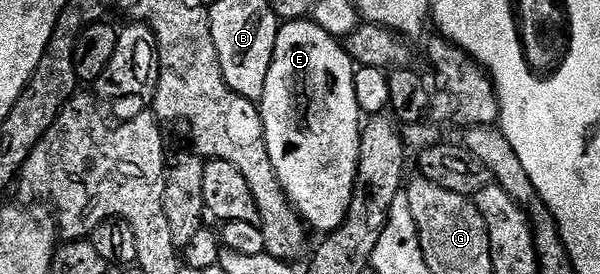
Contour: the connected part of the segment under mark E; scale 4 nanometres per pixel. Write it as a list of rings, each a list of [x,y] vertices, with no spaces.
[[[287,20],[280,25],[273,60],[269,64],[269,76],[265,76],[265,92],[257,105],[275,177],[286,190],[288,201],[312,231],[330,232],[338,228],[347,218],[351,202],[355,199],[363,136],[355,87],[356,69],[356,63],[347,53],[344,43],[325,32],[325,28],[313,20]]]

